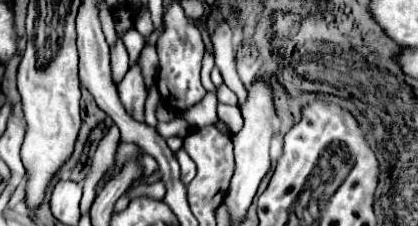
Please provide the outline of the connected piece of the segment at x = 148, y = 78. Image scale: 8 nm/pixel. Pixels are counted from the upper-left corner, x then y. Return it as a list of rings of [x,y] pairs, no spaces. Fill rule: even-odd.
[[[144,43],[144,49],[140,51],[140,57],[138,57],[138,67],[142,71],[146,89],[150,91],[150,87],[156,83],[156,73],[158,73],[158,55],[154,45]]]

